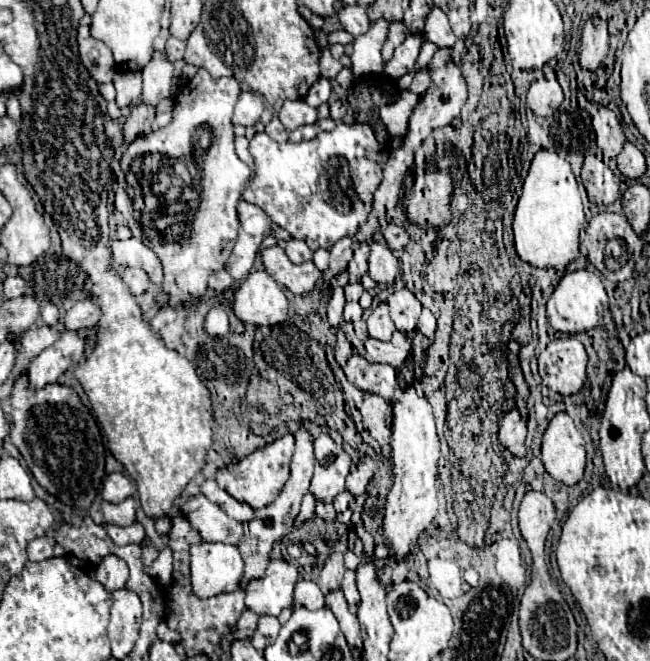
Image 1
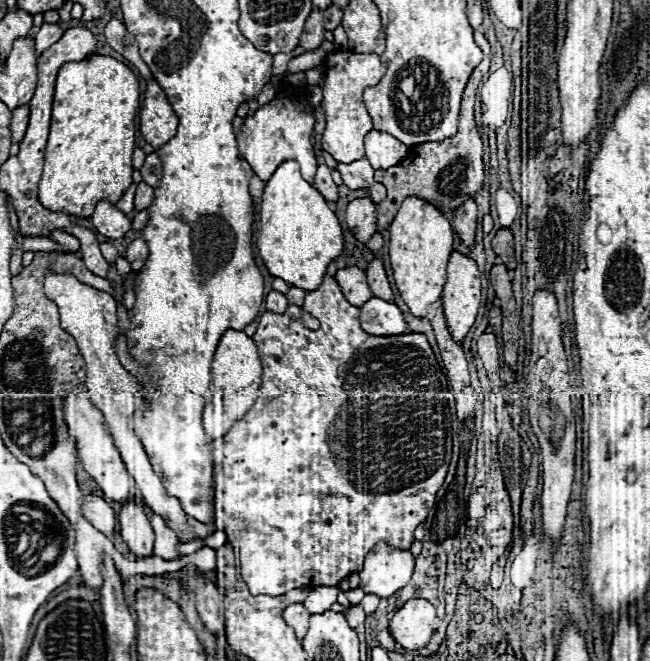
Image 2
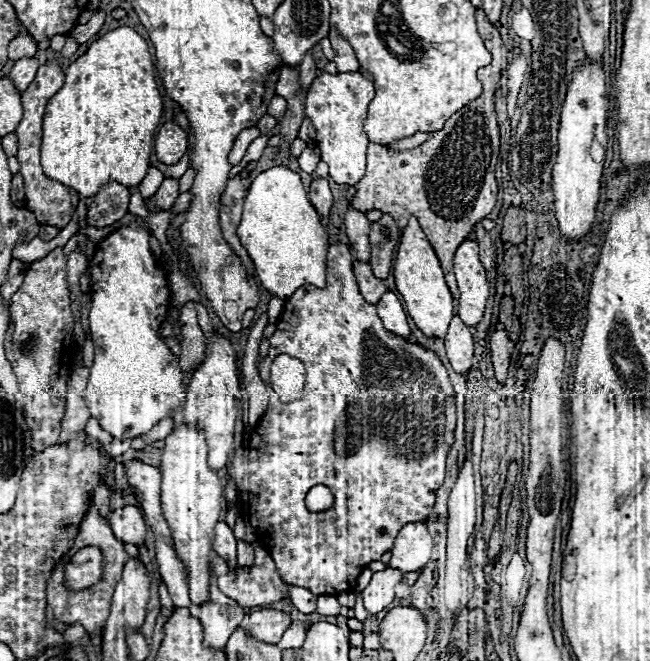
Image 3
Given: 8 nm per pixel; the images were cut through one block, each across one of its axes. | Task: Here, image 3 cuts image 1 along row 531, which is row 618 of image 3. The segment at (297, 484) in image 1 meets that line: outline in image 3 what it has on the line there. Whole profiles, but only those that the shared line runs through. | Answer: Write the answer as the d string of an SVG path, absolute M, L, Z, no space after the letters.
M262 608L256 612L250 612L244 616L242 620L242 628L250 630L250 634L254 634L254 638L262 638L262 642L278 642L282 638L282 634L286 632L286 628L290 626L290 616L274 610L274 608Z

